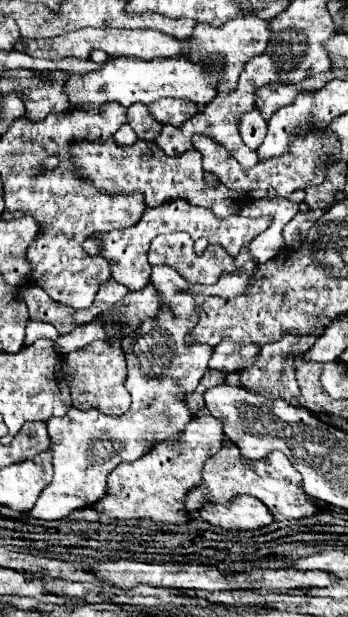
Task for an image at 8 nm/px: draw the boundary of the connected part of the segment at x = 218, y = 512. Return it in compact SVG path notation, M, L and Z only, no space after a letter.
M241 495L235 497L235 501L229 503L229 507L219 507L219 505L207 505L199 517L203 521L209 521L211 525L217 525L225 531L235 529L235 531L255 531L261 527L271 525L275 519L271 511L257 501L255 497Z

